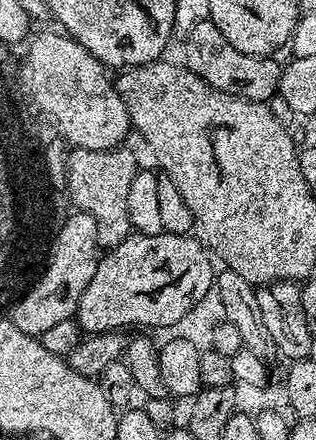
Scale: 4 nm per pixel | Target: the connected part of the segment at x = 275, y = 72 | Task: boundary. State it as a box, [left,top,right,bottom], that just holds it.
[182,20,282,102]

